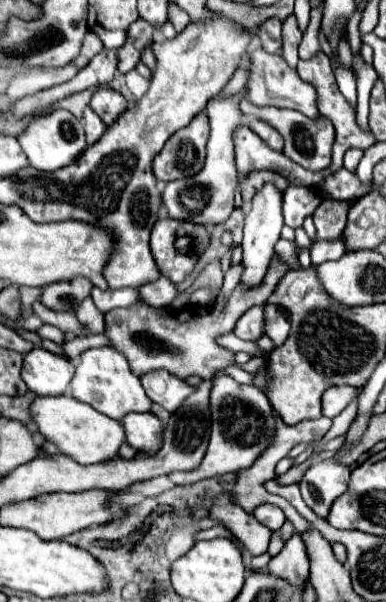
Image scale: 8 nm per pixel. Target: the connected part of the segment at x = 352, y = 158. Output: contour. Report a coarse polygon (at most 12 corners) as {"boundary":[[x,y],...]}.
{"boundary":[[349,149],[343,158],[344,168],[355,173],[363,149]]}

